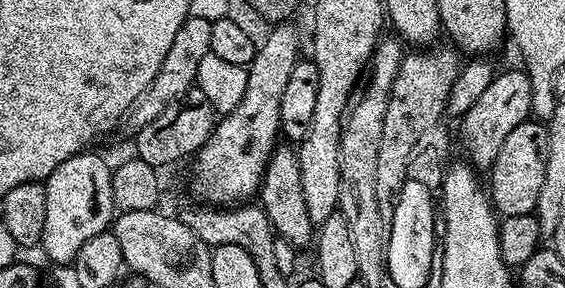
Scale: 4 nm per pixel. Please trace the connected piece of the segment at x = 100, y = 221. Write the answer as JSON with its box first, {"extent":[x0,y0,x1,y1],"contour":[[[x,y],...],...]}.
{"extent":[41,151,116,265],"contour":[[[84,151],[65,159],[43,185],[45,191],[45,229],[41,249],[55,265],[70,265],[74,262],[77,251],[85,244],[85,239],[101,235],[112,228],[116,216],[111,182],[112,166],[95,151]]]}

